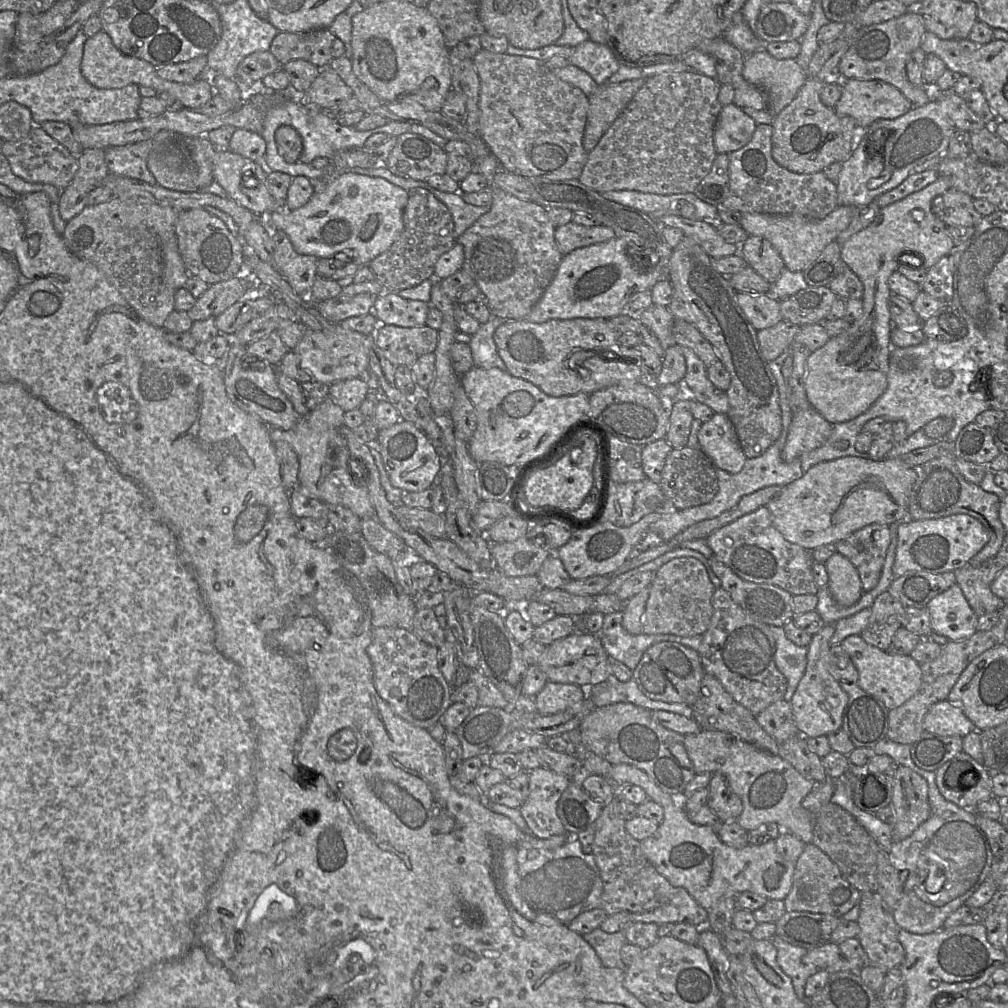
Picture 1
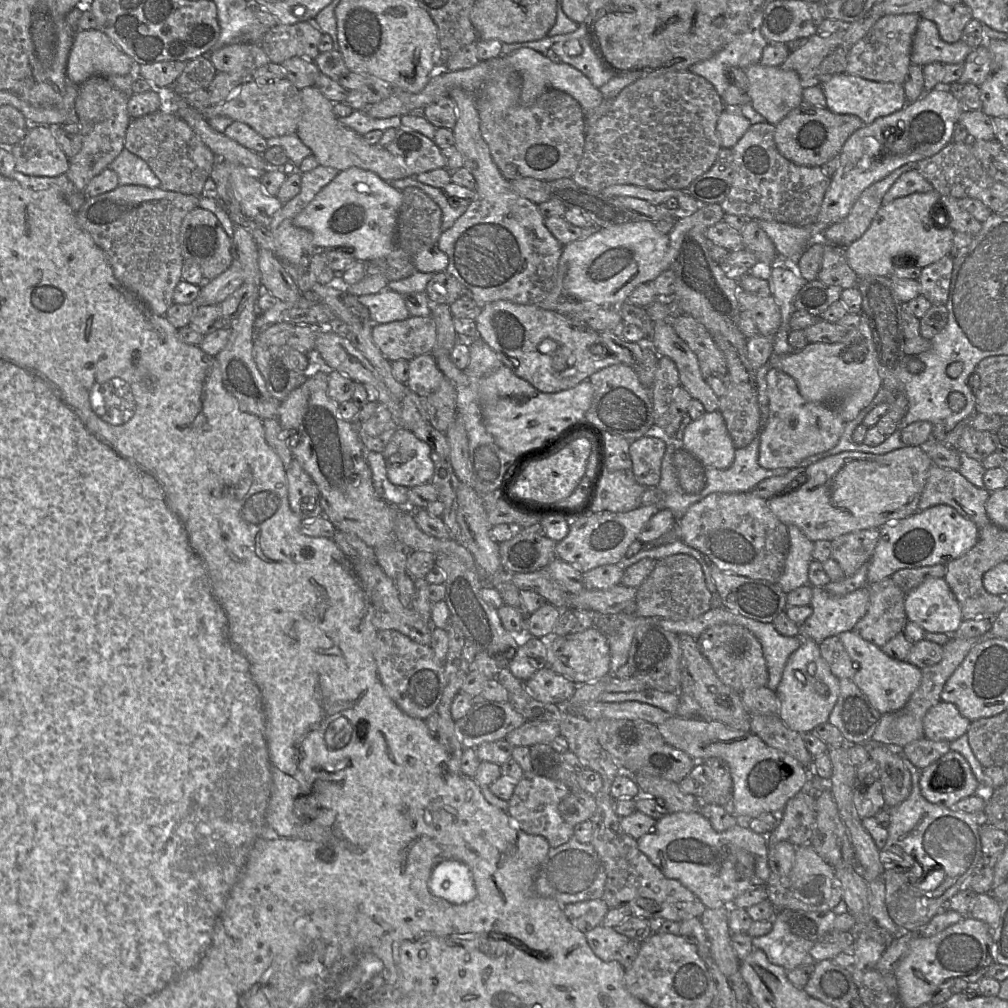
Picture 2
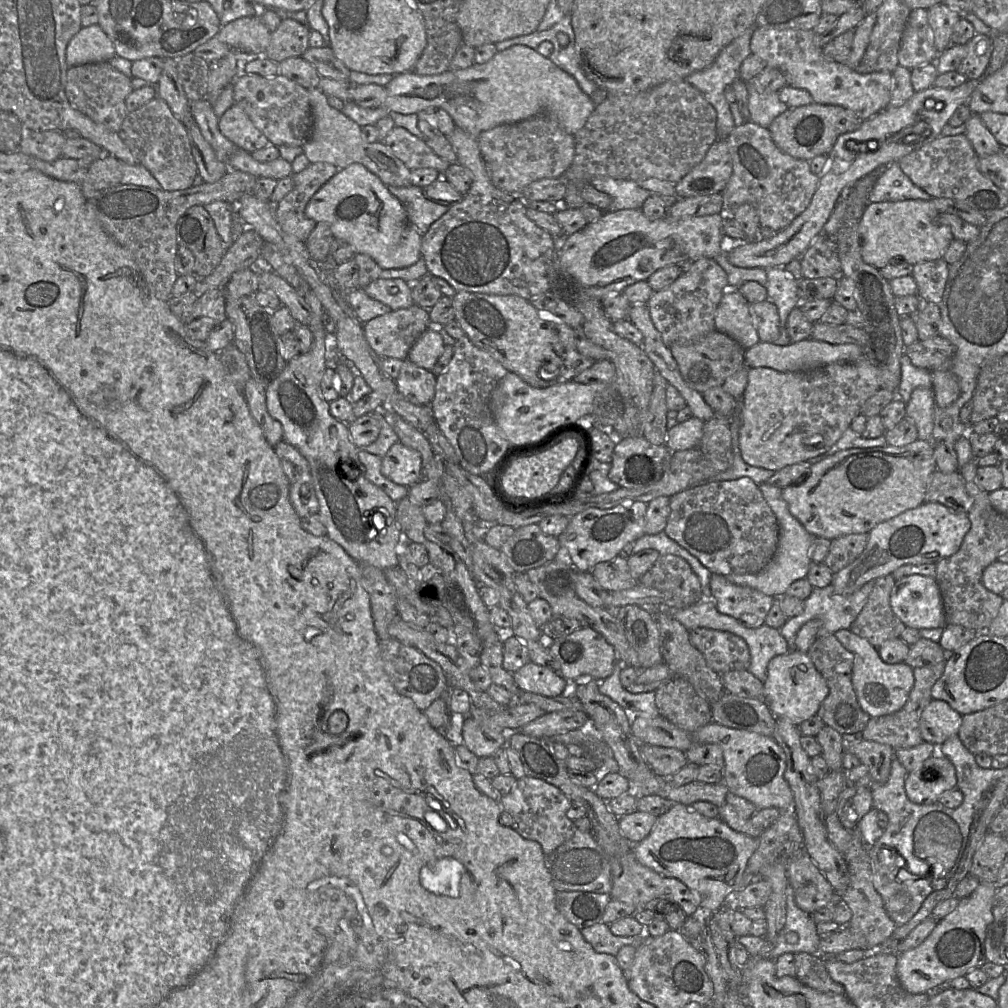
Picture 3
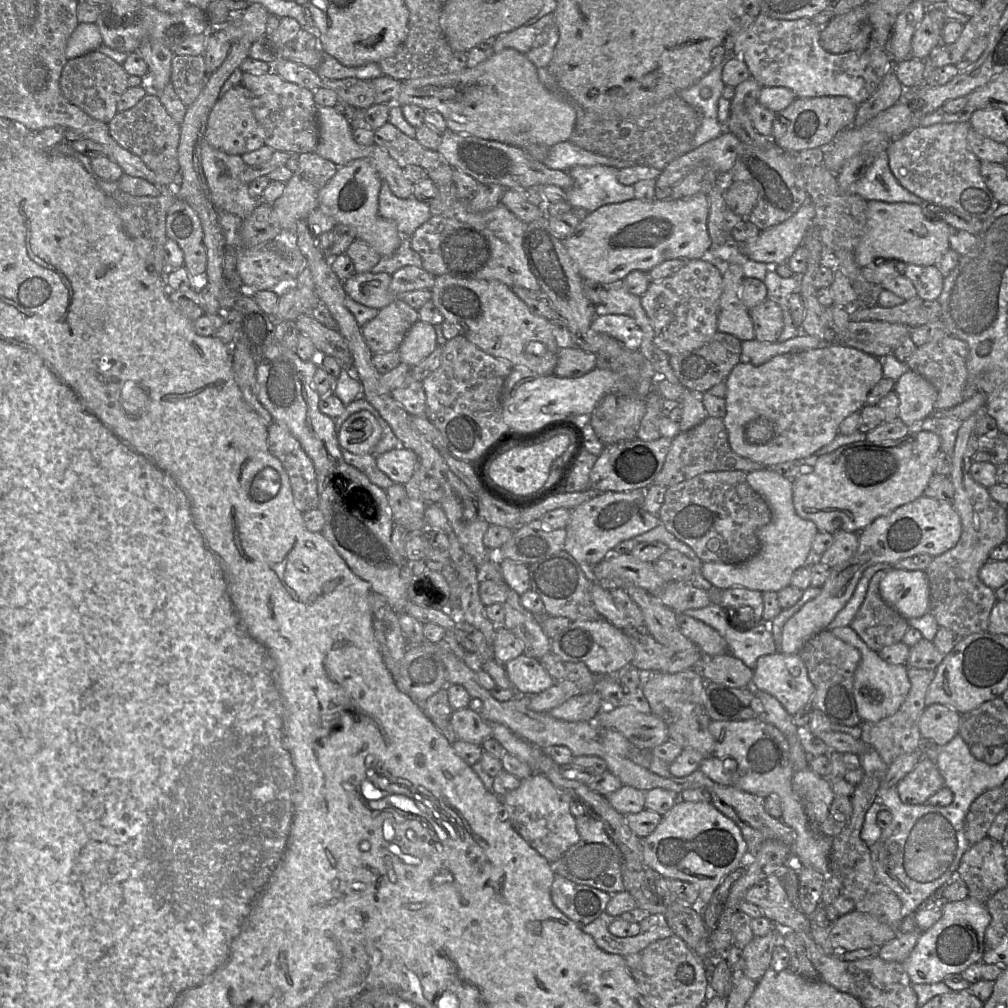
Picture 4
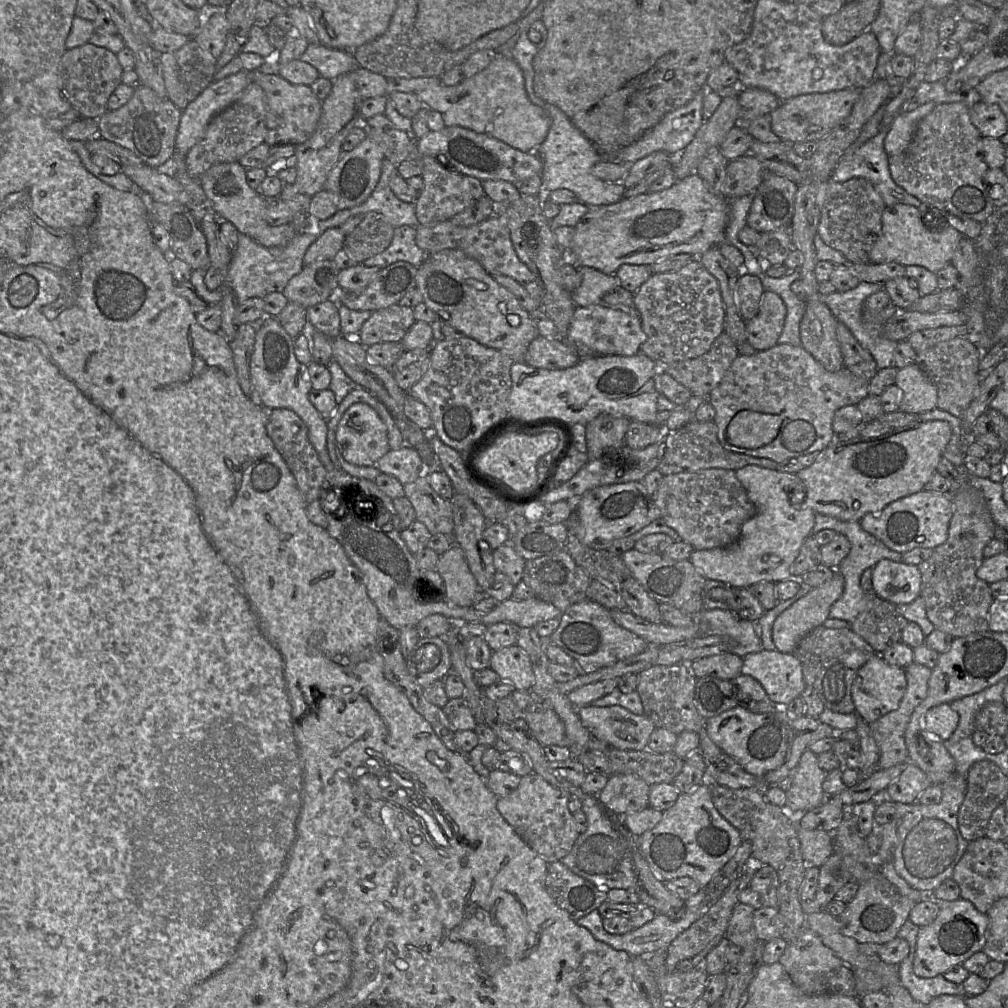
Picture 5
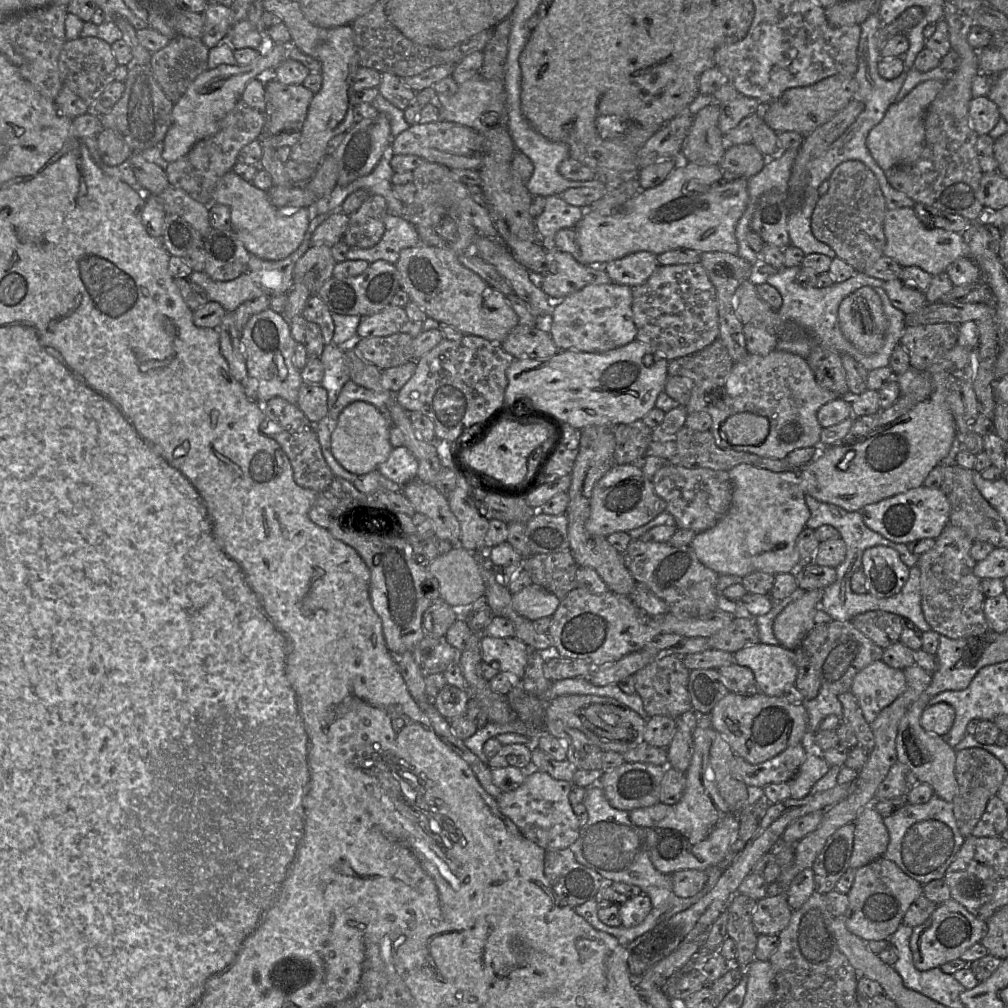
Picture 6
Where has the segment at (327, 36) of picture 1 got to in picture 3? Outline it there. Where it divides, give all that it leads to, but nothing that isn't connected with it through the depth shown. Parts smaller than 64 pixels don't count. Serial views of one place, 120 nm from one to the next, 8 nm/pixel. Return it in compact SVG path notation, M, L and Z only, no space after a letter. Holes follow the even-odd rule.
M282 19L278 28L271 32L265 56L275 62L290 57L301 57L309 46L309 25L293 19Z

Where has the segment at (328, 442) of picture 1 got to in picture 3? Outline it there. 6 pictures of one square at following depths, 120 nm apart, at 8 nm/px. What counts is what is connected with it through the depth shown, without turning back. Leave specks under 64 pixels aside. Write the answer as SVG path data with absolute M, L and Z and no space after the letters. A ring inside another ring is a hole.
M308 290L304 299L311 308L309 329L313 335L313 343L307 353L287 362L279 376L265 387L267 410L270 416L281 424L283 440L297 448L309 463L319 503L318 515L327 529L327 537L339 544L358 563L372 565L384 571L398 565L398 553L405 544L397 522L397 502L366 478L365 467L358 458L359 448L350 438L348 424L331 415L329 403L321 395L320 383L330 365L330 336L324 328L323 307L316 294Z

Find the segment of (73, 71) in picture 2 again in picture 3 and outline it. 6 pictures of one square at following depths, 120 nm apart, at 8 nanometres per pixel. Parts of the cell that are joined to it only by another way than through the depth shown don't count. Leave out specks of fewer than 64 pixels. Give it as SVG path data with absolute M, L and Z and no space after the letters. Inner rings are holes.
M98 24L81 28L66 48L68 68L87 63L109 61L116 56L115 48Z

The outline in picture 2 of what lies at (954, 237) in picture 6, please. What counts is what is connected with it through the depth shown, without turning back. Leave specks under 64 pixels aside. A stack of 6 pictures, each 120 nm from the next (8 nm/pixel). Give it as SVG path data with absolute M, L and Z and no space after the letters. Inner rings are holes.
M933 189L882 205L864 234L844 249L847 262L857 276L890 276L894 266L907 264L909 259L912 264L907 266L924 268L949 255L955 232L947 226L946 218L944 223L939 220L937 206L941 197Z

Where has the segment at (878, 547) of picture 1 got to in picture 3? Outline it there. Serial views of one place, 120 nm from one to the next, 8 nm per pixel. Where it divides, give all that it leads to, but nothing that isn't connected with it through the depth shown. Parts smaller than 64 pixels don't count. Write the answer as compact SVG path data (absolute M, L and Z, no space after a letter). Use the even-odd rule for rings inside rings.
M868 533L847 534L831 540L824 564L835 574L853 562L865 549Z

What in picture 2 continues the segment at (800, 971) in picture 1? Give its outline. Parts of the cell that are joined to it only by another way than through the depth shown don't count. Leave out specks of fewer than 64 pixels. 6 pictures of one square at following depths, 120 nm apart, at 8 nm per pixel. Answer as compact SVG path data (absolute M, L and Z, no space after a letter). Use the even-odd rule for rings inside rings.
M785 908L777 912L773 928L767 935L752 937L753 948L764 951L772 964L781 966L786 971L798 966L813 966L816 962L810 954L815 943L791 932L789 911L791 910Z

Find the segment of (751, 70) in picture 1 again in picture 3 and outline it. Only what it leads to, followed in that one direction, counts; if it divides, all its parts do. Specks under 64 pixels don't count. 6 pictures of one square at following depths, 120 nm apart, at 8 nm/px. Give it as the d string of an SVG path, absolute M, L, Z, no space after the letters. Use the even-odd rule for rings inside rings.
M748 85L749 121L768 129L772 121L788 109L778 96L778 92L758 92Z

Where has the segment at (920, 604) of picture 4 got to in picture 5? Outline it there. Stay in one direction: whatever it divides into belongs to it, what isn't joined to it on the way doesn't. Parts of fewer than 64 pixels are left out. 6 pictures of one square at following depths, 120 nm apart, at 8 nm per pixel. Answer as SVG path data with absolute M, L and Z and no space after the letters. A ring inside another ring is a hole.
M881 559L872 568L874 592L895 605L908 604L921 594L921 573L917 565Z

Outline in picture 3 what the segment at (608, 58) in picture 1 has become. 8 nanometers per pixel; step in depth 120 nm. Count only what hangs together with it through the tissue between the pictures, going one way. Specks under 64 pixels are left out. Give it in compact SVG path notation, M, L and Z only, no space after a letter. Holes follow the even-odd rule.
M564 15L562 20L549 30L535 31L531 34L498 42L495 45L498 51L505 50L514 45L525 45L536 50L545 41L553 45L552 53L548 57L549 60L573 76L580 88L588 95L591 95L598 86L586 77L582 65L579 62L569 15Z

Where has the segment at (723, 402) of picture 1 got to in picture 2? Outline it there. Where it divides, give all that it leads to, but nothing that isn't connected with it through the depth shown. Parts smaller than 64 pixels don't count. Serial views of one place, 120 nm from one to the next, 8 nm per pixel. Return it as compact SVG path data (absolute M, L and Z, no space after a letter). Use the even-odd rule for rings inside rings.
M670 320L654 322L650 345L659 356L674 361L679 372L680 385L693 399L700 401L706 412L719 410L719 397L703 378L695 353L675 333Z

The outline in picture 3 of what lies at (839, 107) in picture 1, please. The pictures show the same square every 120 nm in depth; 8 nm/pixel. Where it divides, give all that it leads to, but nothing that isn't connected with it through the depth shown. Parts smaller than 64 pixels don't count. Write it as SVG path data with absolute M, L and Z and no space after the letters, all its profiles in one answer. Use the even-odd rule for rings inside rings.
M754 26L750 48L752 55L761 58L766 67L779 69L785 75L787 86L807 90L815 103L842 106L855 112L862 120L880 113L889 105L891 72L861 74L846 63L827 59L823 49L818 46L818 34L814 30Z

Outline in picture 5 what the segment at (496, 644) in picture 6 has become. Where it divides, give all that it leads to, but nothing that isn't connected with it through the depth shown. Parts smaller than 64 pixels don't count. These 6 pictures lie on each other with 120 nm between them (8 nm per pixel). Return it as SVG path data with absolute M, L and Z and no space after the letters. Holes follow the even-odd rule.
M517 644L493 651L490 667L498 674L501 680L512 683L516 690L531 691L535 683L530 657Z

